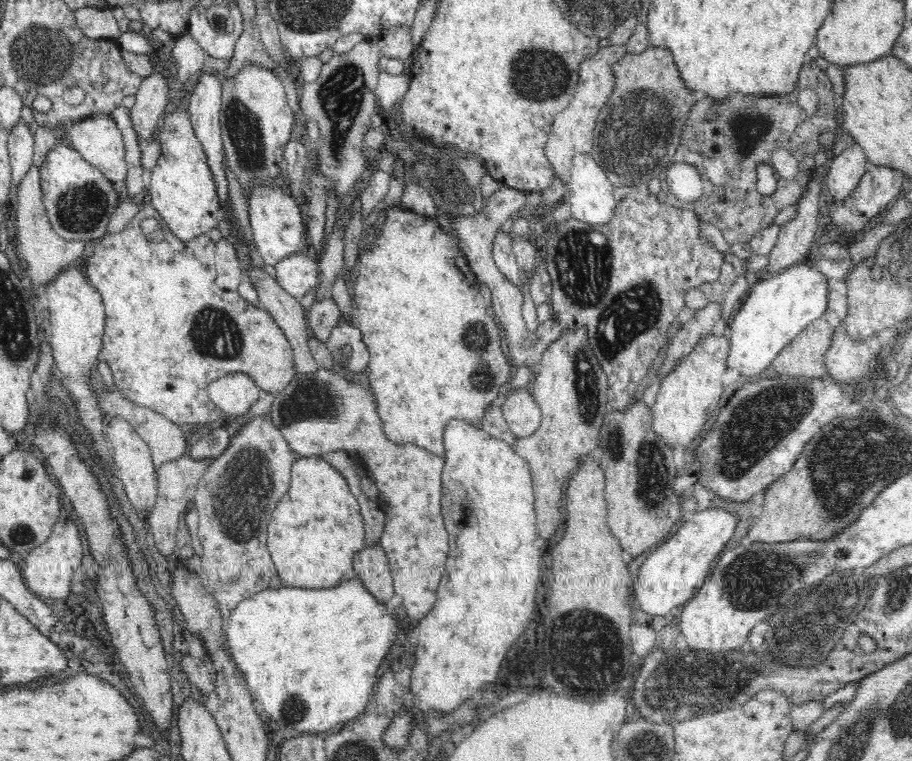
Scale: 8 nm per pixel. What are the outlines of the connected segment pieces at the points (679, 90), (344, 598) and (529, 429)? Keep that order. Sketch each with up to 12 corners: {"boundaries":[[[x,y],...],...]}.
{"boundaries":[[[668,49],[627,52],[597,118],[614,186],[664,176],[699,97]],[[358,577],[224,619],[269,725],[364,712],[398,630]],[[529,387],[512,390],[501,404],[516,438],[541,423],[541,408]]]}

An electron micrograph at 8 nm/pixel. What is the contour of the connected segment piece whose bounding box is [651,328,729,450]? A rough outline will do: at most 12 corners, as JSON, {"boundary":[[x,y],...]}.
{"boundary":[[718,328],[662,379],[652,431],[688,448],[724,388]]}

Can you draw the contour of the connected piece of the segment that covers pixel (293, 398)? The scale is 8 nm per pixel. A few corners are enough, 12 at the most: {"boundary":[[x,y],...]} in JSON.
{"boundary":[[298,373],[268,416],[297,456],[348,451],[387,504],[380,545],[420,624],[450,537],[445,458],[384,435],[372,391]]}

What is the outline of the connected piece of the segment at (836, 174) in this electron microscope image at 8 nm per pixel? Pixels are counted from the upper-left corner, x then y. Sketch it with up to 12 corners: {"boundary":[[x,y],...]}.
{"boundary":[[851,143],[824,174],[832,200],[847,199],[868,167]]}

